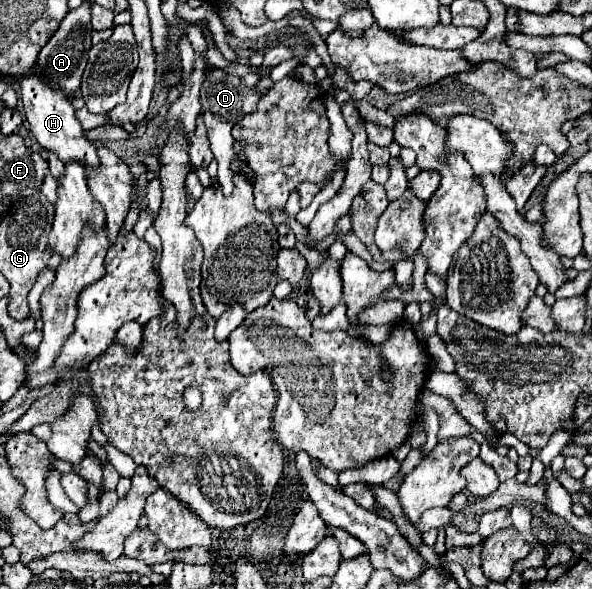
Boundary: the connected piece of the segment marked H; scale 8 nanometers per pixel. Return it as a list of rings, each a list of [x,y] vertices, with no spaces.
[[[25,75],[21,77],[19,83],[19,97],[23,101],[23,111],[25,111],[25,119],[29,121],[29,129],[43,149],[57,153],[63,163],[71,163],[71,161],[85,163],[87,171],[99,167],[95,145],[85,137],[85,131],[75,117],[75,109],[67,93],[45,85],[37,75]]]

